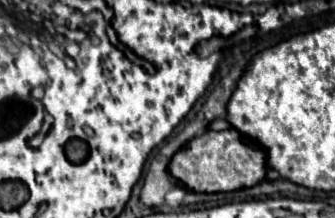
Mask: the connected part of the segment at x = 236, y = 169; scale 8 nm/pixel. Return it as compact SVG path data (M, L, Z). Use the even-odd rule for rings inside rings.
M236 129L226 131L206 131L200 137L188 141L176 155L170 159L168 171L172 177L184 183L186 189L196 193L220 193L252 187L266 177L266 155L254 141L246 135L240 135Z

